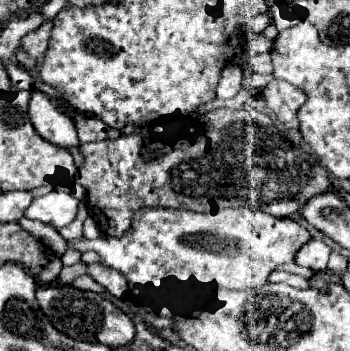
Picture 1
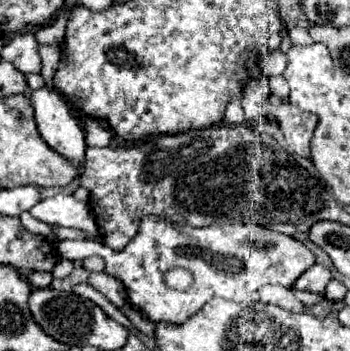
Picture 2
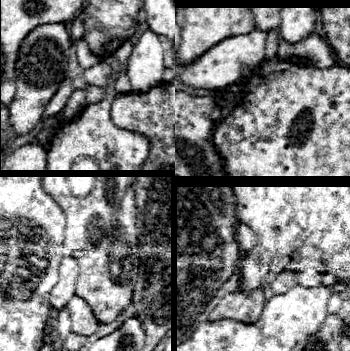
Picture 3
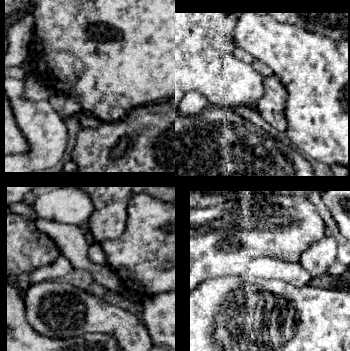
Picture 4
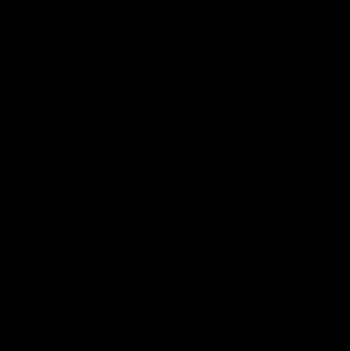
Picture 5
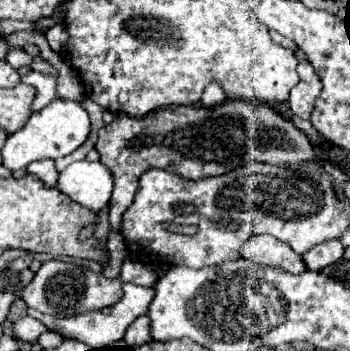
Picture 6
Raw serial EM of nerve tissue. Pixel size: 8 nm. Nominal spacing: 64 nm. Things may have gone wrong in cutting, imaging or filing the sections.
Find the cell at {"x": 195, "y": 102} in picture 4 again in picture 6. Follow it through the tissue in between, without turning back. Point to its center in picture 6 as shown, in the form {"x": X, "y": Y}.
{"x": 213, "y": 96}

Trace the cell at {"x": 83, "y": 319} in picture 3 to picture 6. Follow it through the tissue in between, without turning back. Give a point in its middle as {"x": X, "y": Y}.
{"x": 331, "y": 253}

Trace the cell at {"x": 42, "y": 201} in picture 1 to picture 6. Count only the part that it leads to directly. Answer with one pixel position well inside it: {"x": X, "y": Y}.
{"x": 88, "y": 184}

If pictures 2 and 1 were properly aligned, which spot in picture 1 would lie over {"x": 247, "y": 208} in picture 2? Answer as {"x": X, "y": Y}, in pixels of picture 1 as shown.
{"x": 245, "y": 190}

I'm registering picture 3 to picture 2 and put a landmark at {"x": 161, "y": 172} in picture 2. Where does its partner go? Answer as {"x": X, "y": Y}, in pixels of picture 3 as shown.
{"x": 190, "y": 165}

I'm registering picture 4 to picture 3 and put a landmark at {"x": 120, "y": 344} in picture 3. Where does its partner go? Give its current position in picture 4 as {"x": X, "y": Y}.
{"x": 340, "y": 210}

